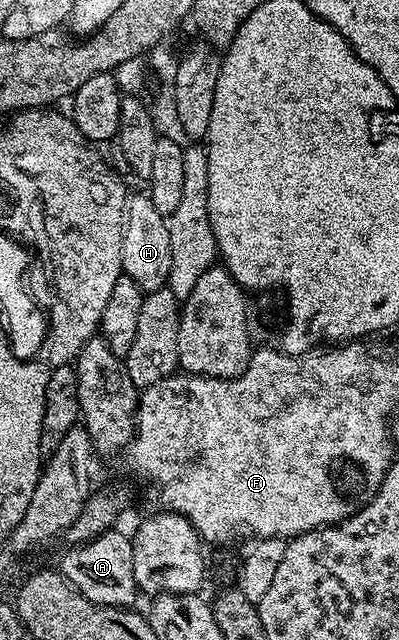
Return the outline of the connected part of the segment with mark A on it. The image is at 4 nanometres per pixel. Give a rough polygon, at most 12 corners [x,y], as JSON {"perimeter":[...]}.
{"perimeter":[[110,529],[59,570],[87,601],[132,608],[133,541]]}

